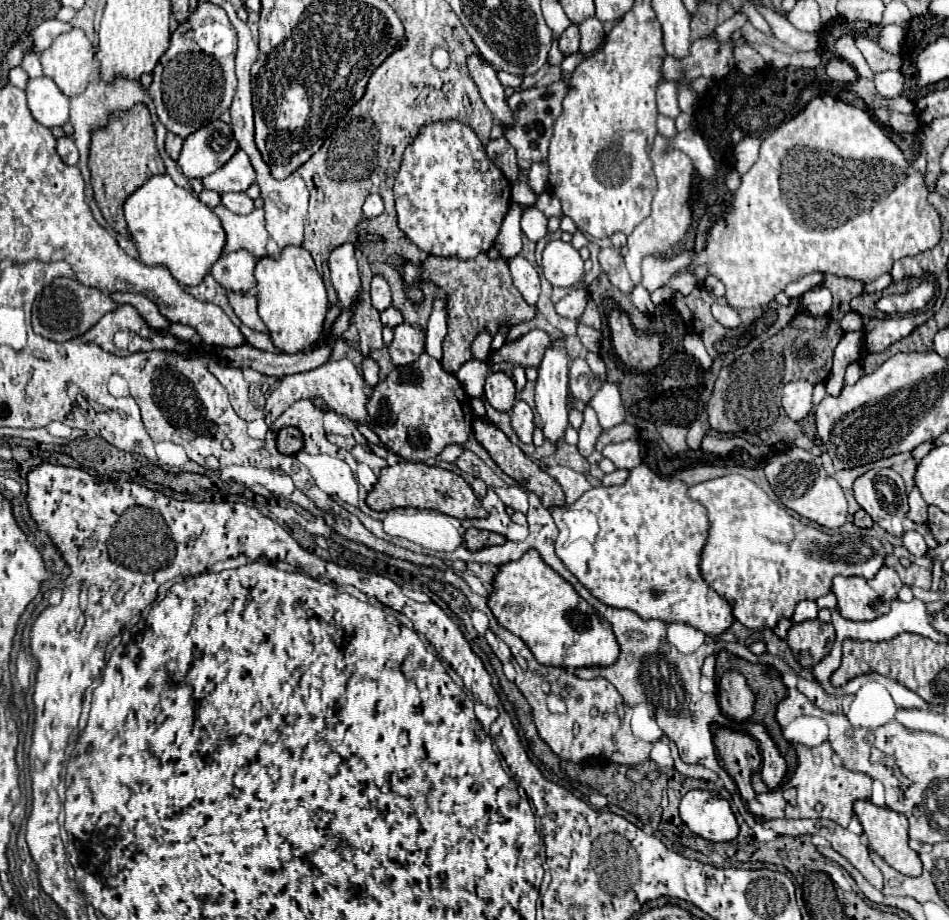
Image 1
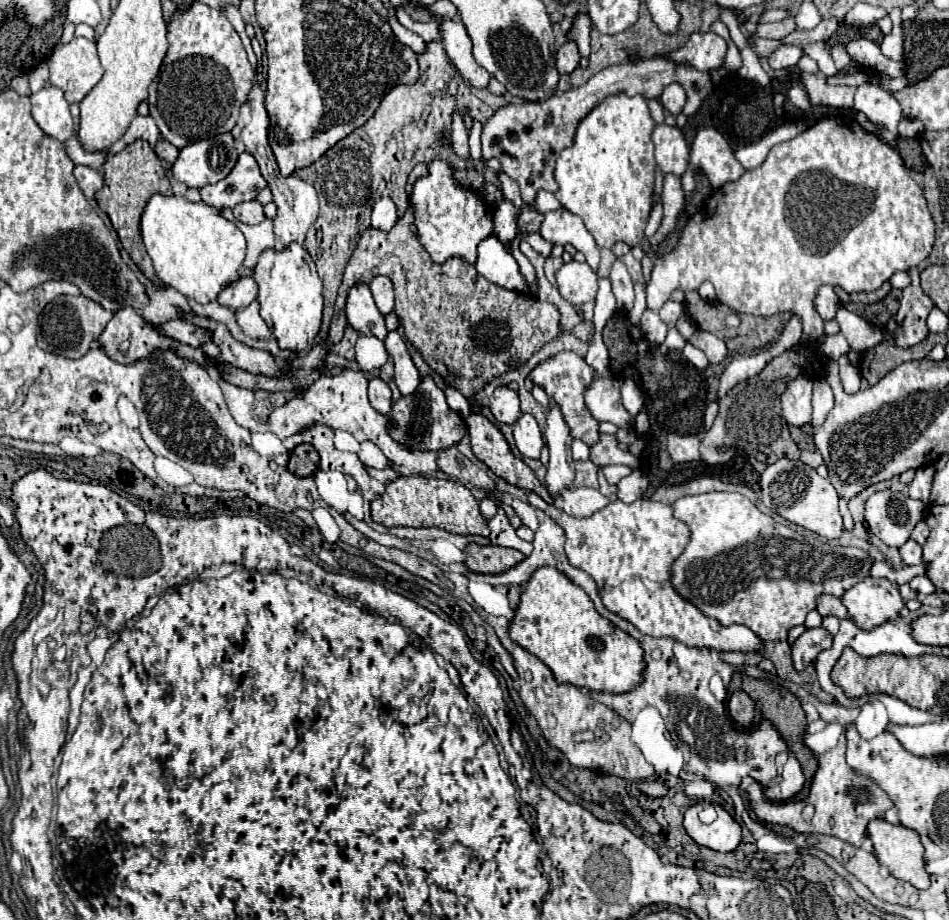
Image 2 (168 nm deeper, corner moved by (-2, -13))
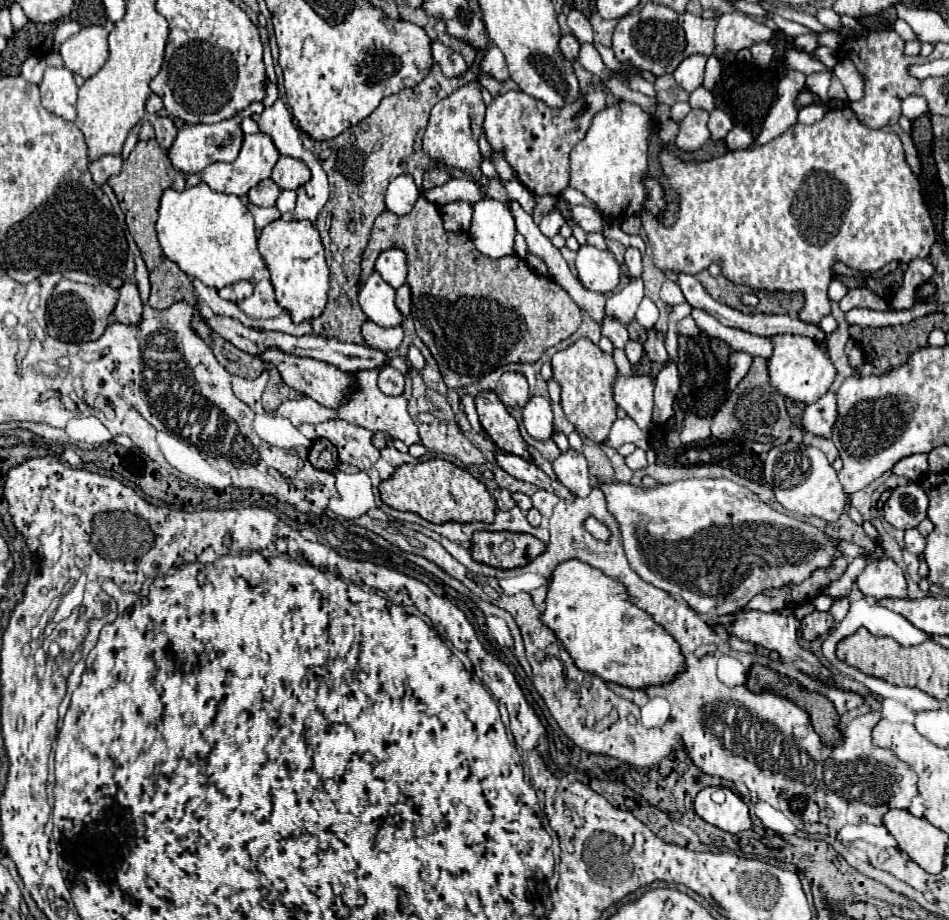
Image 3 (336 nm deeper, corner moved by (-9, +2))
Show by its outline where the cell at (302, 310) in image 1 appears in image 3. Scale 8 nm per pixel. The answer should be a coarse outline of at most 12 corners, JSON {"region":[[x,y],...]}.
{"region":[[311,221],[269,223],[259,253],[293,323],[327,305],[329,269]]}

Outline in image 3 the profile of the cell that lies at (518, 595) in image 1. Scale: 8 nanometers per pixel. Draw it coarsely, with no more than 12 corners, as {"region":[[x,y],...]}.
{"region":[[579,559],[541,621],[581,671],[641,689],[683,669],[675,639]]}

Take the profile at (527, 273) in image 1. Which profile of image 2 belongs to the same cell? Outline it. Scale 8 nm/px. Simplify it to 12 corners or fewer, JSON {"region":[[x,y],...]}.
{"region":[[496,236],[480,240],[474,268],[492,284],[528,292]]}

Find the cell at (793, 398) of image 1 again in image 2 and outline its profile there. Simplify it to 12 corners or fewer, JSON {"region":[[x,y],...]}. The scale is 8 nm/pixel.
{"region":[[806,374],[788,382],[780,396],[792,426],[810,422],[812,384]]}

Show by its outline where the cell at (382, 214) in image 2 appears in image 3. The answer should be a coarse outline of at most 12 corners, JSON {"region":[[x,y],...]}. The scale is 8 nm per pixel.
{"region":[[401,175],[389,183],[385,205],[395,215],[413,209],[419,191]]}

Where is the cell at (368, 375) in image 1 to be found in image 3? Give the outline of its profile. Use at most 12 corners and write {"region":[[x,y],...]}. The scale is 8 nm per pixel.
{"region":[[385,365],[379,389],[385,395],[403,393],[403,375]]}

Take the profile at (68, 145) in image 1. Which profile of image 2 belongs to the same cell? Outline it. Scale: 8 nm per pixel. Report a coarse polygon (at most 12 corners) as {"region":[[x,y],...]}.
{"region":[[76,166],[74,178],[92,200],[104,186],[104,176],[88,166]]}

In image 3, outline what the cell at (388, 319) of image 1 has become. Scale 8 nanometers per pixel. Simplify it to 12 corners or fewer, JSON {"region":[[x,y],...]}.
{"region":[[407,285],[397,289],[395,305],[409,315],[411,291]]}

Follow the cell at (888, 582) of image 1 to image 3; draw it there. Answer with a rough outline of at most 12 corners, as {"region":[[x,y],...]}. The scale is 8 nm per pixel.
{"region":[[869,561],[857,577],[865,597],[907,599],[895,561]]}

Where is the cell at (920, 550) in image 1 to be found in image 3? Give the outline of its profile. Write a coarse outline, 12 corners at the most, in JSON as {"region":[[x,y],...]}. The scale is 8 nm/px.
{"region":[[919,529],[905,531],[905,549],[913,555],[925,551]]}

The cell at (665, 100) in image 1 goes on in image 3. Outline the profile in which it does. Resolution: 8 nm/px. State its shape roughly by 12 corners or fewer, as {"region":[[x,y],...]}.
{"region":[[687,57],[673,73],[685,91],[703,83],[707,57]]}

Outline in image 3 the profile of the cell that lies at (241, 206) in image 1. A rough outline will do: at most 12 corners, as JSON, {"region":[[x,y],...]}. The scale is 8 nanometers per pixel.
{"region":[[263,179],[247,197],[253,205],[275,205],[281,189]]}

